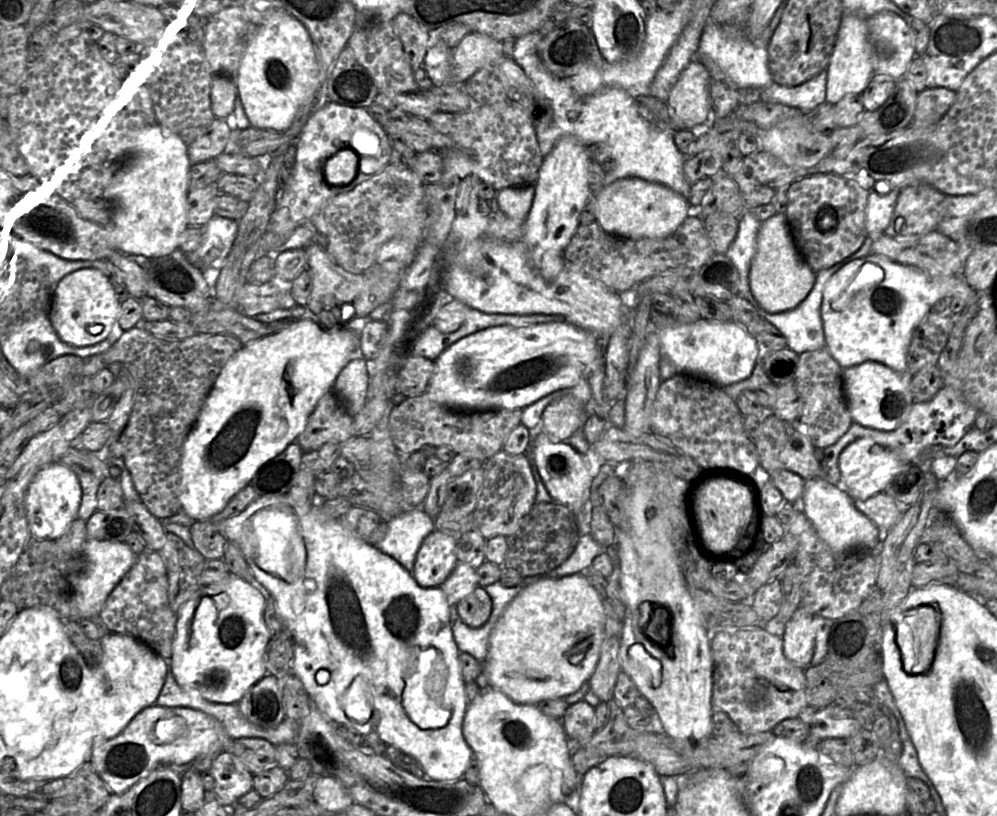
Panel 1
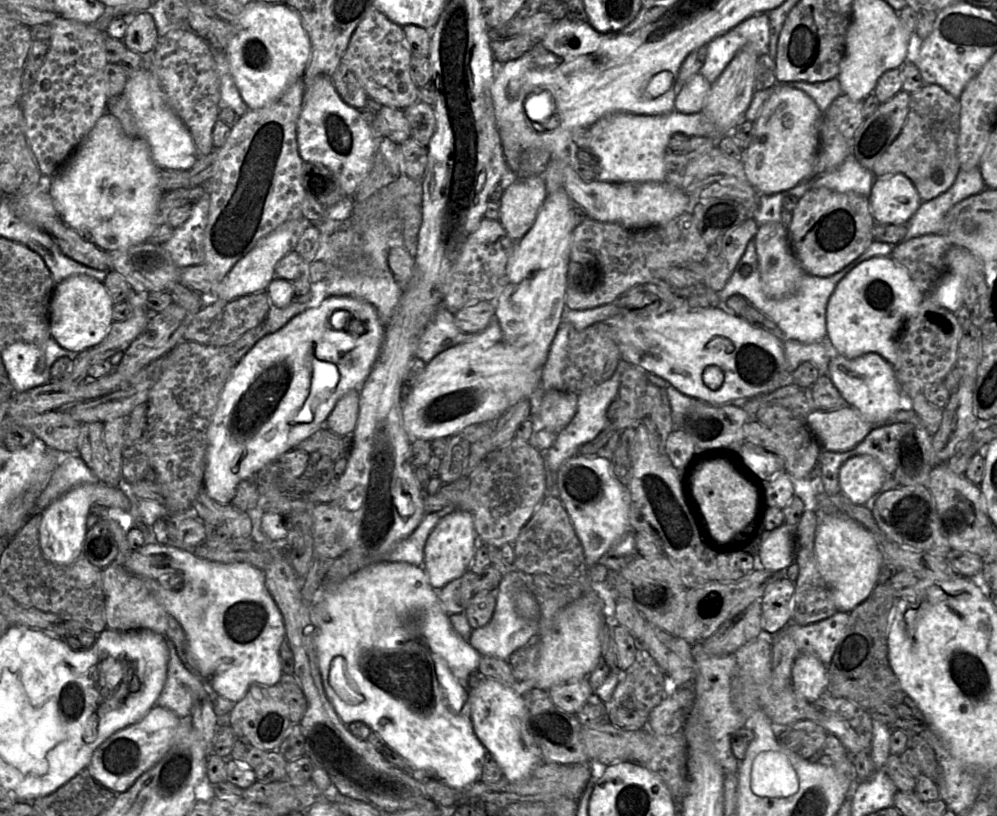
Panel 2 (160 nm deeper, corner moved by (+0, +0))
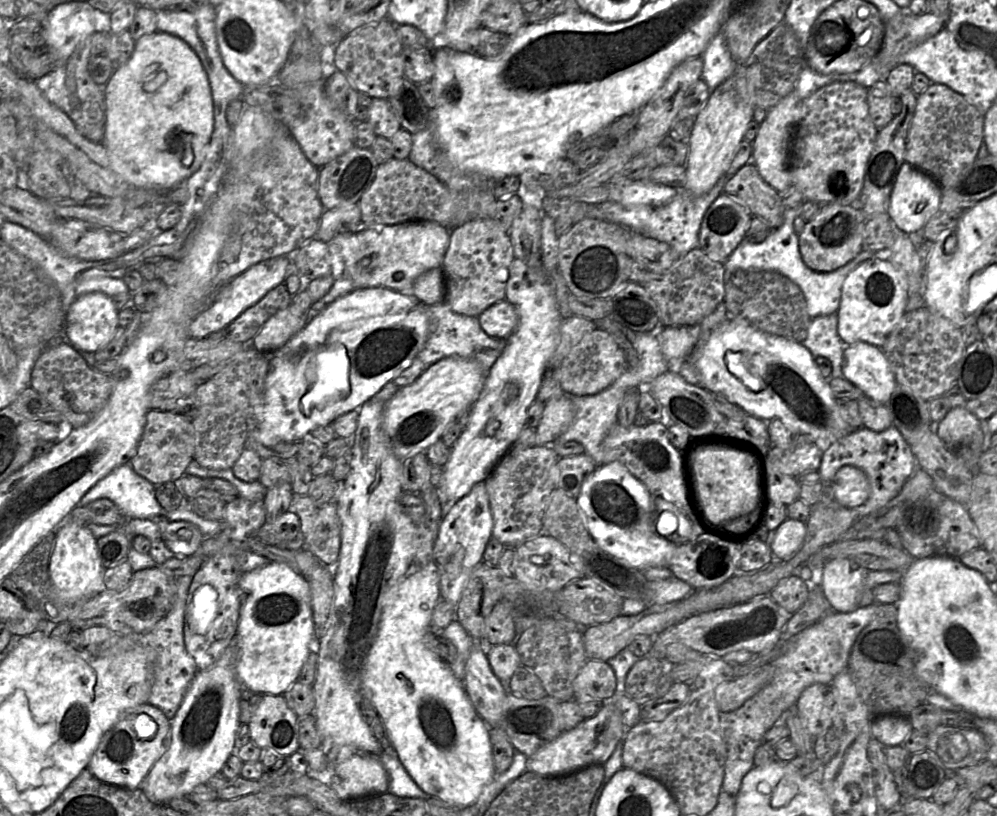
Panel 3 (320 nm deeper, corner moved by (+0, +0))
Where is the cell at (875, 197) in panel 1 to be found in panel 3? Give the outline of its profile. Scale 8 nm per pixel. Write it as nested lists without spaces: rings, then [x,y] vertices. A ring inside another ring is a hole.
[[[905,162],[891,192],[887,215],[899,232],[921,233],[924,225],[939,210],[942,193],[941,186],[931,176]]]

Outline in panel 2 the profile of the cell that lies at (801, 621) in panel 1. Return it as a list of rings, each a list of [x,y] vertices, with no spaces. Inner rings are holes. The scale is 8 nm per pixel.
[[[798,654],[792,667],[791,679],[793,688],[808,700],[816,700],[827,692],[827,666],[813,654]]]

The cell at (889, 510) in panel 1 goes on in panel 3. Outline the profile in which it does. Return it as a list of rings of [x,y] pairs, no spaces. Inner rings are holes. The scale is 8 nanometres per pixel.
[[[937,489],[912,502],[903,502],[894,528],[899,533],[904,550],[914,559],[932,556],[959,558],[981,547],[978,530],[966,506],[944,496]]]

